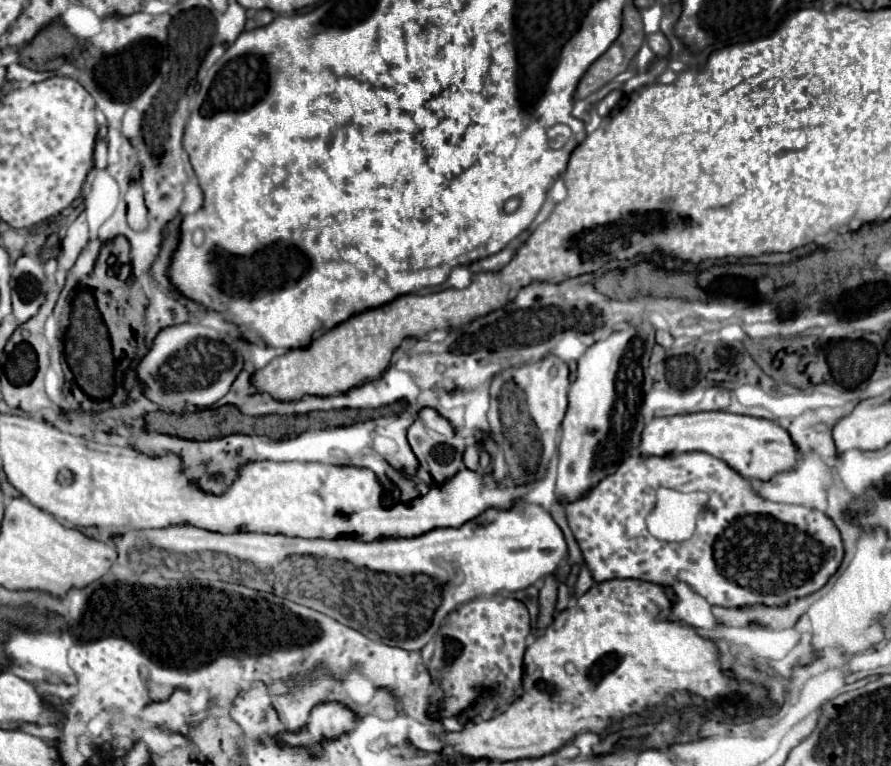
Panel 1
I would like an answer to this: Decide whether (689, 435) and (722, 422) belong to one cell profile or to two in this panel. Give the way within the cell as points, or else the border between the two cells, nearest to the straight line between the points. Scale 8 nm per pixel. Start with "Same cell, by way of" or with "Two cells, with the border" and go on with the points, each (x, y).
Same cell, by way of (705, 429)

